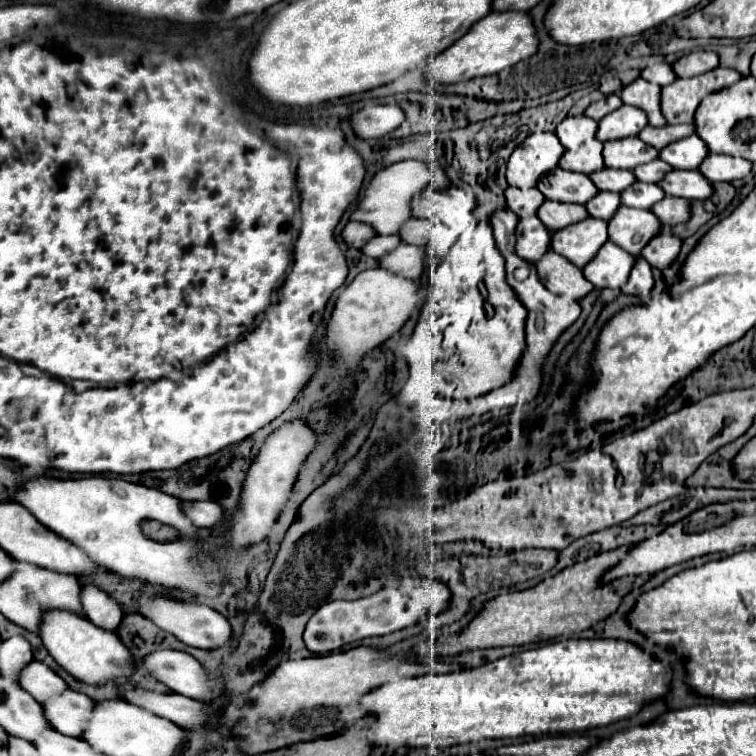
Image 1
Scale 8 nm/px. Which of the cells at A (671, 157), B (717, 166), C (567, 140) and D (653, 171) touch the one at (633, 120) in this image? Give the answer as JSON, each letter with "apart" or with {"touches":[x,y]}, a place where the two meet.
{"A":"apart","B":"apart","C":{"touches":[596,129]},"D":"apart"}

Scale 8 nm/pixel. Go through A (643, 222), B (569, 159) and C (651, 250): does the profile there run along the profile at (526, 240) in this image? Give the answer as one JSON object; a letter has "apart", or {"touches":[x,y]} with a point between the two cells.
{"A":"apart","B":"apart","C":"apart"}

